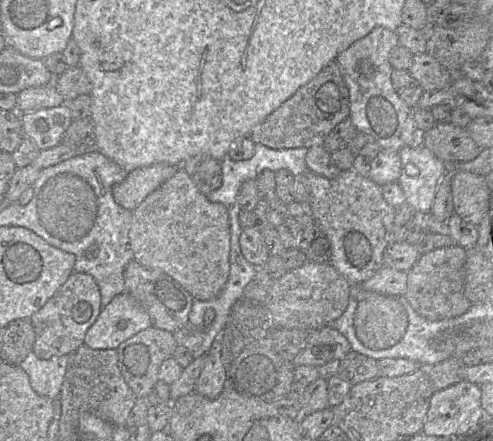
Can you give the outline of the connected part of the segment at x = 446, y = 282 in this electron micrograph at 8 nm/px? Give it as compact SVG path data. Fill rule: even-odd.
M453 244L419 256L407 271L403 294L416 313L430 320L442 320L460 316L467 311L468 301L463 293L466 255L464 248Z

